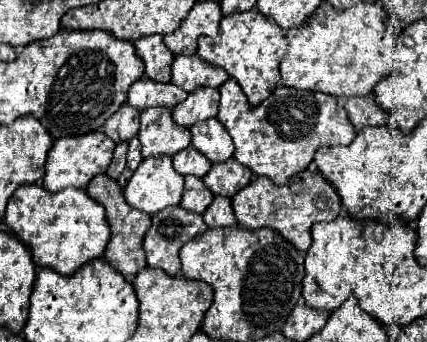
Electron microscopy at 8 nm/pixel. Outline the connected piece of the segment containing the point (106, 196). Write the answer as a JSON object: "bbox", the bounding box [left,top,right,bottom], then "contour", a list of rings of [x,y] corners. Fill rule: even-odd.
{"bbox":[86,174,150,282],"contour":[[[100,174],[96,176],[88,188],[86,188],[86,194],[96,200],[98,204],[104,206],[106,210],[106,220],[110,224],[110,242],[106,246],[106,252],[104,252],[104,260],[114,268],[118,270],[128,282],[132,282],[136,278],[136,274],[146,268],[146,258],[144,258],[144,250],[142,250],[142,238],[146,234],[146,230],[150,228],[150,216],[146,216],[144,212],[138,212],[136,208],[130,208],[122,196],[122,188],[118,188],[118,182],[116,180],[110,180],[106,174]]]}

